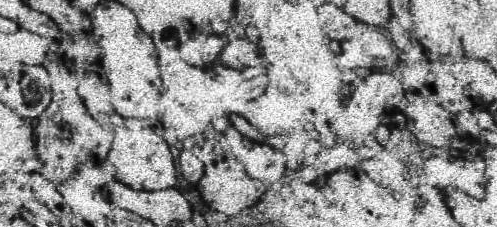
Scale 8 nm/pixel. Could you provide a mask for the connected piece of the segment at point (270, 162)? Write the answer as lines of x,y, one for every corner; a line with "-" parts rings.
232,126
224,130
222,146
224,150
232,150
232,156
240,162
240,166
246,170
250,178
256,178
266,186
272,186
286,168
284,154
280,150
252,142
238,134

